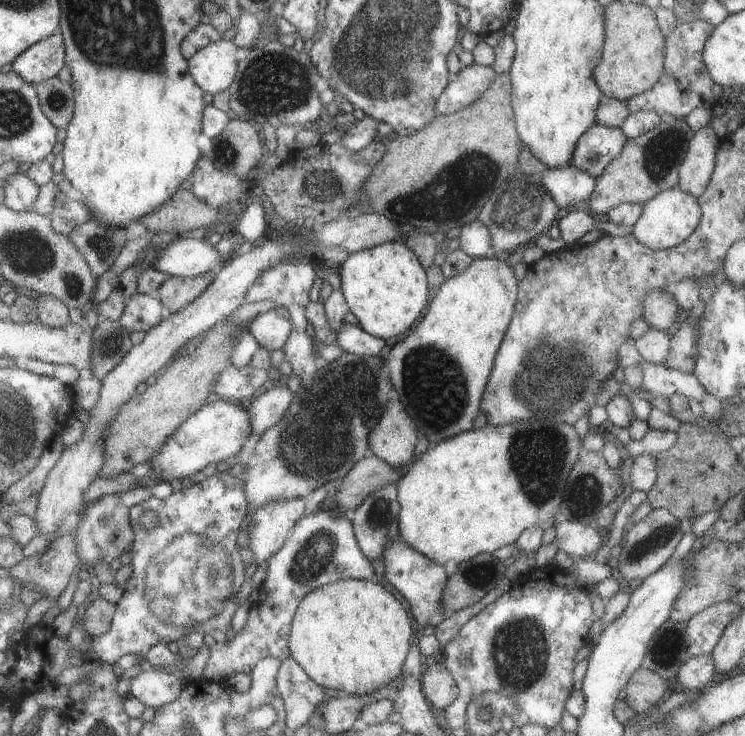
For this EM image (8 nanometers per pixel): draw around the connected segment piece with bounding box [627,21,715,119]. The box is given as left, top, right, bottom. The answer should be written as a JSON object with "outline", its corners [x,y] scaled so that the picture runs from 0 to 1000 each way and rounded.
{"outline":[[[948,29],[911,30],[893,52],[893,83],[889,103],[878,117],[842,136],[846,154],[872,151],[889,156],[902,155],[907,162],[919,162],[932,147],[945,144],[958,133],[957,109],[942,79],[946,57],[960,39]]]}

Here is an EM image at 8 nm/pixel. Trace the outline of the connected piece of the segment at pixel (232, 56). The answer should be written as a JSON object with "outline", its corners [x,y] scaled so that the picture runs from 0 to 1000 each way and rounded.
{"outline":[[[306,49],[281,60],[255,79],[256,99],[278,126],[295,129],[318,111],[323,87],[336,72]]]}

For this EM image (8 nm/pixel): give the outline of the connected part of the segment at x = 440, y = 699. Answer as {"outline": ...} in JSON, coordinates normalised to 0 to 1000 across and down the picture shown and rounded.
{"outline":[[[593,901],[569,904],[565,931],[574,954],[587,969],[596,967],[616,944],[611,924]]]}

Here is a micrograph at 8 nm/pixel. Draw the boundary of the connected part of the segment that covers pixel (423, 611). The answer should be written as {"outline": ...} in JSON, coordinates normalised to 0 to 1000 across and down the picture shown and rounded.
{"outline":[[[538,731],[532,736],[519,734],[511,761],[518,770],[518,777],[515,777],[518,791],[523,791],[550,818],[553,837],[565,853],[572,851],[585,852],[599,841],[592,813],[603,783],[596,776],[595,768],[572,758],[556,743],[548,742]]]}

